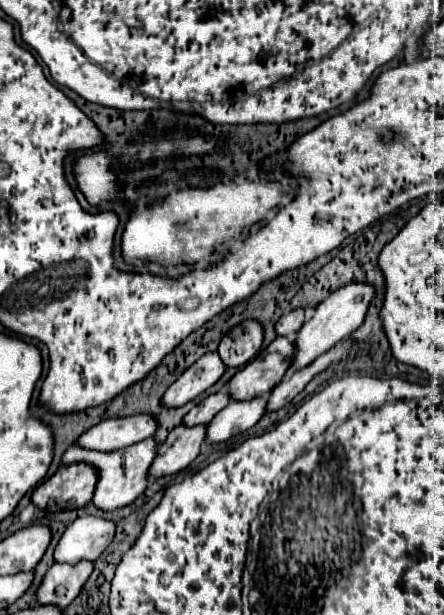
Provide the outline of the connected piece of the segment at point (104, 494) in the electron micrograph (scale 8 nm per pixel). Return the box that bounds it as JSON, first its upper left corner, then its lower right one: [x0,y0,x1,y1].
[62,438,158,510]

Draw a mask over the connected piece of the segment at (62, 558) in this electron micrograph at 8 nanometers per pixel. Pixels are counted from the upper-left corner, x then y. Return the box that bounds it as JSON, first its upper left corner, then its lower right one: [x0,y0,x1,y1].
[54,516,116,562]

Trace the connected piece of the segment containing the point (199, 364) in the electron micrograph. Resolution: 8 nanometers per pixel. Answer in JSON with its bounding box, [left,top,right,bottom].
[162,352,226,408]

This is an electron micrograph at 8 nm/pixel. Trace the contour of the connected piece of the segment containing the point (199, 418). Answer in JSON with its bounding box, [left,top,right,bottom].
[184,392,232,426]

